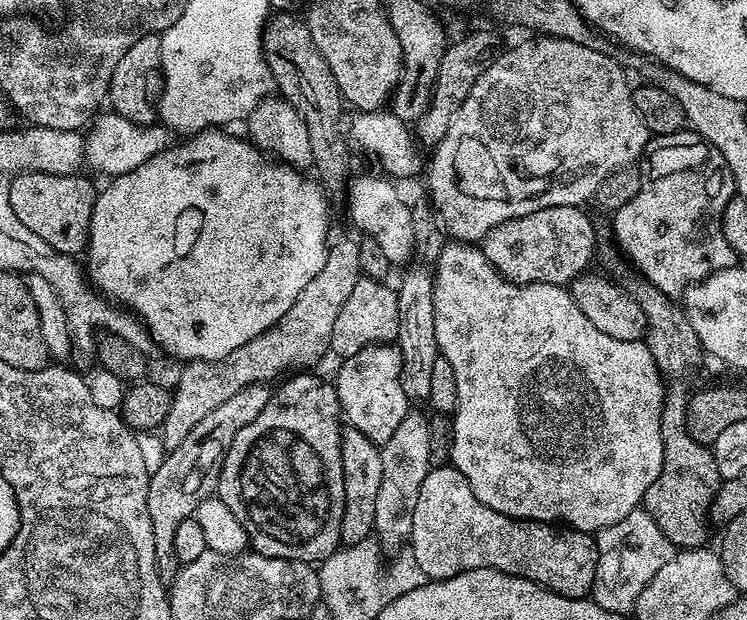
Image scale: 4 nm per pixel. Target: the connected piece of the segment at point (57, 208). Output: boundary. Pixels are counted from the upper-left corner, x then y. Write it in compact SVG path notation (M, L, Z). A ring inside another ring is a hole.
M22 172L11 177L9 194L10 206L14 208L18 220L43 241L50 243L54 250L76 258L87 249L90 218L94 214L98 188L84 174L59 176Z

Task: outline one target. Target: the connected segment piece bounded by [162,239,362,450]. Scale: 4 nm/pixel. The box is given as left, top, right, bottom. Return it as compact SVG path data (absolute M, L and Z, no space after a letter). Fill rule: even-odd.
M340 240L331 245L326 254L326 262L322 262L322 270L310 278L306 290L298 294L294 306L282 314L282 318L270 330L258 334L258 338L250 338L246 346L238 346L226 358L221 360L194 360L183 365L184 373L180 376L176 388L172 392L170 414L166 414L166 422L162 429L165 449L176 448L214 410L222 406L233 394L238 394L251 384L268 384L272 380L279 381L285 374L293 370L304 370L325 351L329 351L332 342L334 322L346 306L346 298L350 298L350 290L362 279L358 262L358 243L353 240Z

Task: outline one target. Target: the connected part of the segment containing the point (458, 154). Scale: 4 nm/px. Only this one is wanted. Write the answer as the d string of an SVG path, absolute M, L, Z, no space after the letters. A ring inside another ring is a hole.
M543 34L537 35L536 40L528 40L525 44L516 44L513 48L508 48L504 53L497 55L491 62L486 66L486 70L482 70L482 74L478 74L478 82L474 82L474 86L470 90L470 94L466 94L466 98L458 106L458 110L454 114L453 120L450 122L450 130L446 130L446 134L442 138L440 144L435 145L434 151L436 152L432 156L432 161L428 164L428 196L427 199L430 201L445 233L453 241L456 242L480 242L483 241L484 237L488 235L490 230L494 230L502 222L510 222L514 218L522 218L526 214L534 214L538 210L546 210L547 208L553 208L554 206L584 206L595 197L596 191L602 185L608 175L614 174L620 168L626 168L629 165L635 165L637 161L645 155L646 149L650 144L650 133L648 128L642 122L642 118L638 114L638 110L634 106L632 101L632 89L633 85L628 84L628 76L620 69L620 64L612 56L607 56L604 52L599 52L596 46L589 46L587 44L579 44L573 40L563 40L557 36L546 36Z

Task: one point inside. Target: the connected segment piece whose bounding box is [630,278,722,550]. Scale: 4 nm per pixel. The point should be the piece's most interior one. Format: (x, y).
(678, 500)

